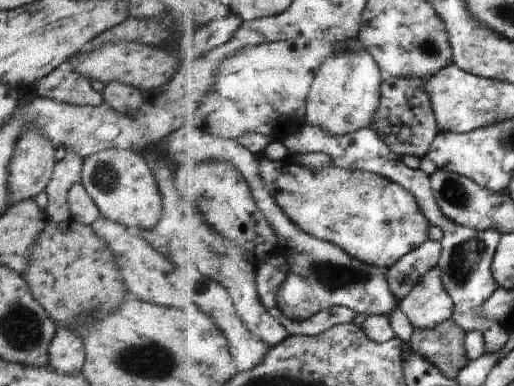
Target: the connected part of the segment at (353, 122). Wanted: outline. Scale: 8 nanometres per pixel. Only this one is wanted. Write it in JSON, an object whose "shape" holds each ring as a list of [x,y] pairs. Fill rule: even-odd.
{"shape":[[[349,45],[345,53],[331,56],[321,67],[308,101],[308,121],[333,137],[349,135],[361,127],[374,128],[381,109],[381,69],[372,53]]]}

